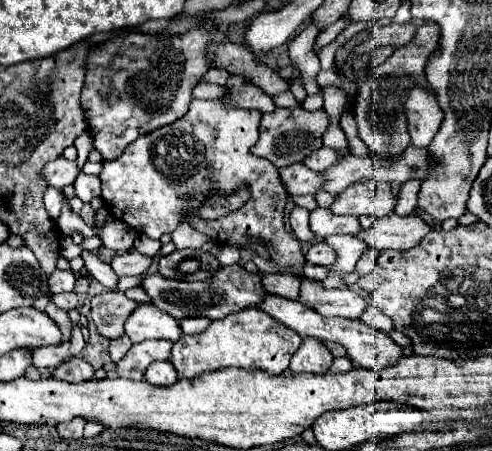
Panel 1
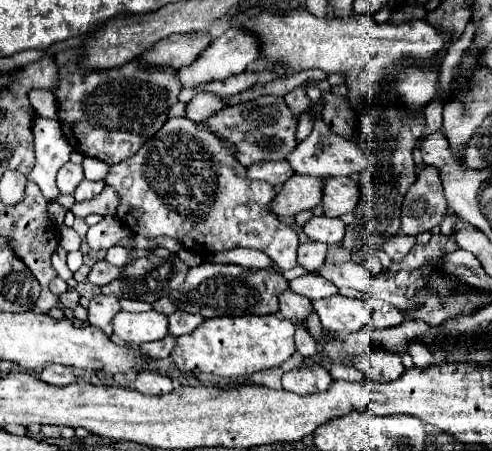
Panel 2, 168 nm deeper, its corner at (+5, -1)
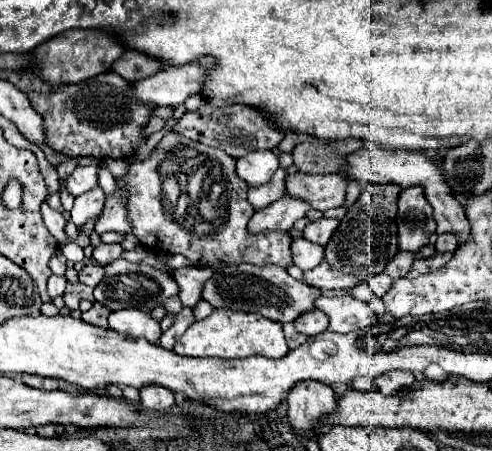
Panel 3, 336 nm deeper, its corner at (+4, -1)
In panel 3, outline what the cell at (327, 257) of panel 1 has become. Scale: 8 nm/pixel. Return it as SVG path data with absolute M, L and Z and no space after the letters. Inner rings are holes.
M295 237L291 243L291 253L293 253L293 263L307 271L317 267L323 261L323 247L315 245L303 237Z

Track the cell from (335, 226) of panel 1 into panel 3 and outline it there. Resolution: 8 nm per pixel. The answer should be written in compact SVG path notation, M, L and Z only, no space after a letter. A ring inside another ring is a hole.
M321 217L319 221L313 221L303 229L303 237L313 241L313 243L317 243L317 245L327 245L327 241L331 239L331 235L337 229L337 225L339 225L339 219Z

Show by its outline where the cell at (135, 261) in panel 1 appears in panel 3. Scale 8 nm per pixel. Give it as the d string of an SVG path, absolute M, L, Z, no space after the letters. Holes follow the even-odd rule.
M85 263L85 267L79 271L79 281L89 287L95 287L103 279L103 275L105 271L99 263Z

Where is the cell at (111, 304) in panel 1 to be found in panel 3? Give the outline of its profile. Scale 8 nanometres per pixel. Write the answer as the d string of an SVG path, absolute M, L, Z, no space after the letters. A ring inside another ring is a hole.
M93 303L93 307L87 313L81 313L81 319L85 323L97 325L97 327L107 327L107 317L109 317L109 309L99 303Z

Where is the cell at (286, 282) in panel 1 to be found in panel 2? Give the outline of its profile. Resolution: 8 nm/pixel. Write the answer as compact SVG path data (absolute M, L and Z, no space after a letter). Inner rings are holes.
M286 289L286 291L278 297L278 301L280 301L280 309L278 309L278 313L280 313L284 319L290 319L290 321L306 319L308 313L314 311L314 309L312 309L312 303L310 303L308 297L298 295L298 293L290 291L290 289Z

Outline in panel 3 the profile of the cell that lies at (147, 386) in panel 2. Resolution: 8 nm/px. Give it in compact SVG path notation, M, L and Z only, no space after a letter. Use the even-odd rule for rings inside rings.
M147 385L145 389L141 389L141 405L149 411L165 411L175 403L173 393L169 393L169 389L157 387L157 385Z

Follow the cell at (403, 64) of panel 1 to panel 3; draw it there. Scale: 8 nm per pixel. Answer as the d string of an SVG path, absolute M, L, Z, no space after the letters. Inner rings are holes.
M367 185L355 205L347 211L339 229L333 233L331 241L325 245L325 261L333 269L357 277L361 283L369 281L373 275L383 273L385 265L399 251L397 247L397 197L401 187L397 185ZM383 199L383 201L373 201Z

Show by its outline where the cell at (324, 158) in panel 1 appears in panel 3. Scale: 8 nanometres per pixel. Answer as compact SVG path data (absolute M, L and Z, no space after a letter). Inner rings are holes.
M369 143L369 153L357 151L347 161L349 161L349 175L353 179L357 179L361 185L367 185L367 183L381 183L381 185L395 183L399 187L413 187L413 185L423 187L425 197L433 205L433 211L435 211L437 233L455 231L457 237L459 237L459 243L465 243L469 239L469 221L467 221L465 213L461 211L461 205L457 203L457 199L451 195L449 185L445 183L439 167L433 163L433 159L429 155L417 153L417 151L381 149L381 147L373 145L373 143Z

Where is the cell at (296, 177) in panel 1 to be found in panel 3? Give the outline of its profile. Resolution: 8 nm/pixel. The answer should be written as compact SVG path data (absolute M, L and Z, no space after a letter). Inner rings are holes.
M253 151L235 159L235 167L241 179L245 179L249 185L263 185L279 167L279 159L273 151Z

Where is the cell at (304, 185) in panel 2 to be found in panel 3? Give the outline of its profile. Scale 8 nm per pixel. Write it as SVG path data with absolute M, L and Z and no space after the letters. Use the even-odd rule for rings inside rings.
M285 195L273 201L269 207L255 211L253 217L249 219L247 229L249 233L261 233L261 231L285 231L287 233L297 219L307 215L309 209L311 209L309 203Z

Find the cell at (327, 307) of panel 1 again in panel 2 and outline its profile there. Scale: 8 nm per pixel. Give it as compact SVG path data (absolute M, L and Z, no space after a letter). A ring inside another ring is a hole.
M342 295L312 301L312 307L320 315L322 327L334 333L354 333L368 325L372 317L372 307L366 301Z

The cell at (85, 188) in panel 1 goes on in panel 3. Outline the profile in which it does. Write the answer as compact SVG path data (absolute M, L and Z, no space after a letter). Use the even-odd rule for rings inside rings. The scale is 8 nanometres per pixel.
M95 187L95 189L79 195L75 199L73 209L71 209L71 221L77 227L83 225L87 219L93 219L93 217L97 217L101 213L103 203L105 203L105 195L103 195L101 187Z

